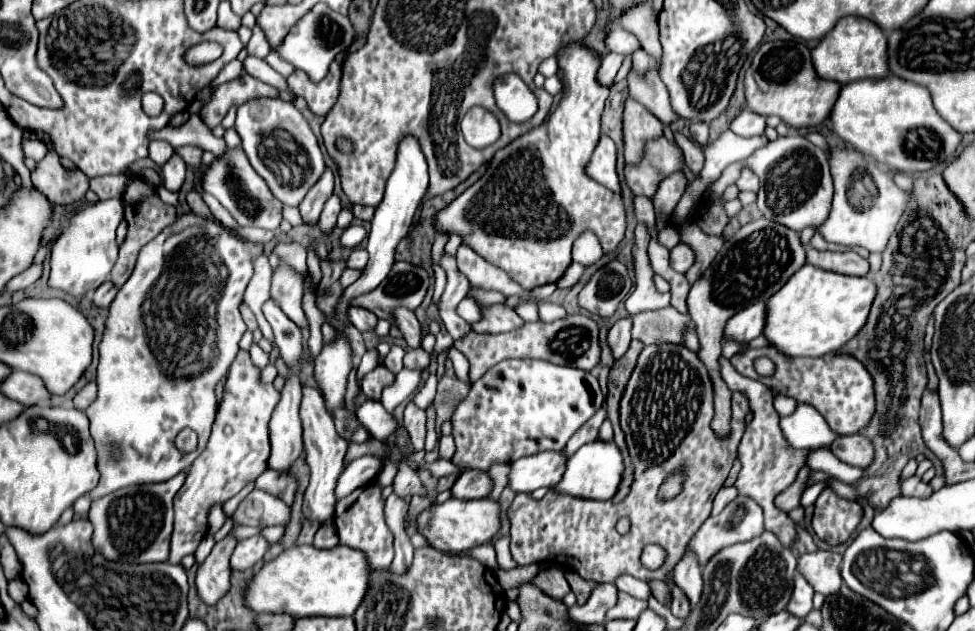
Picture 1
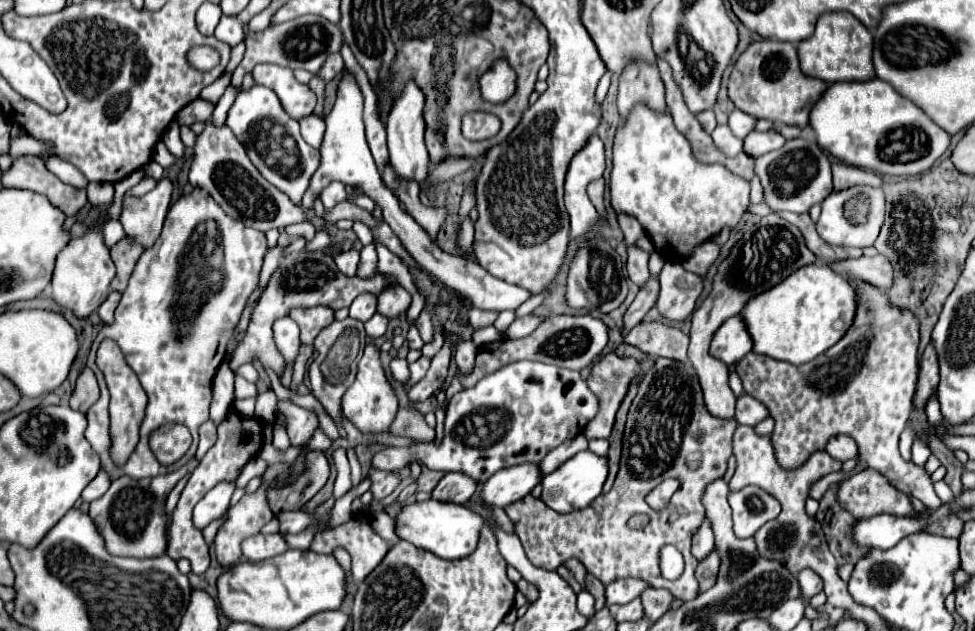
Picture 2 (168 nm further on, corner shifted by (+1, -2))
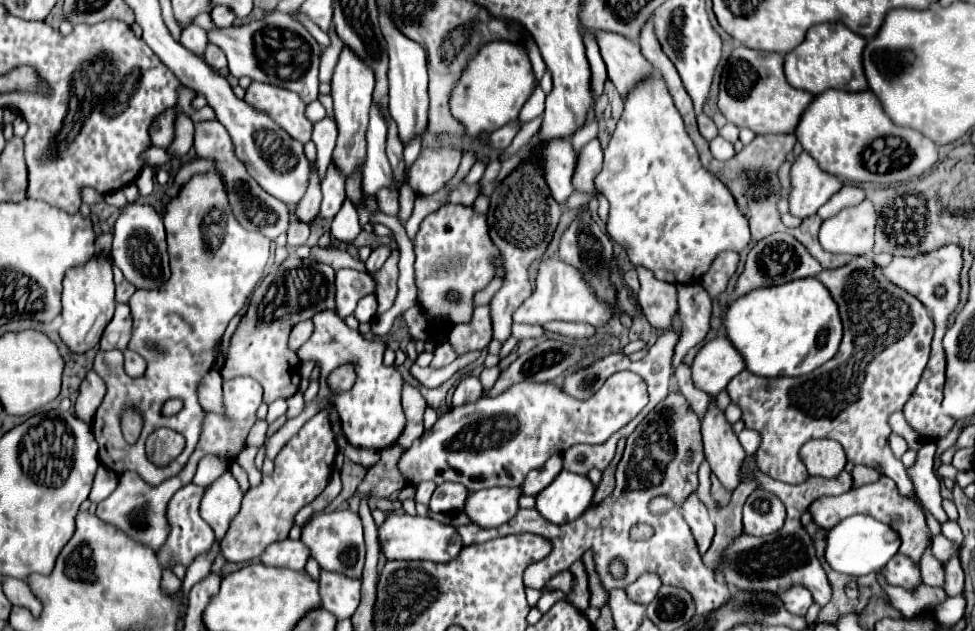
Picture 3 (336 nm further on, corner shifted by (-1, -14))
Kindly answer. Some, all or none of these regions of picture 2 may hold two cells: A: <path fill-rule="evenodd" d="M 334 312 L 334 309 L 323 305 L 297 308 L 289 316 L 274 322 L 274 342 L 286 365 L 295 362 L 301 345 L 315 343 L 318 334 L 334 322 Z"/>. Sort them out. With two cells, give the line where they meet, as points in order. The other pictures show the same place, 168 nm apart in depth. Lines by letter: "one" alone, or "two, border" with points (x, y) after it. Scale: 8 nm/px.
A: two, border (288, 316), (299, 328), (299, 342), (301, 344)

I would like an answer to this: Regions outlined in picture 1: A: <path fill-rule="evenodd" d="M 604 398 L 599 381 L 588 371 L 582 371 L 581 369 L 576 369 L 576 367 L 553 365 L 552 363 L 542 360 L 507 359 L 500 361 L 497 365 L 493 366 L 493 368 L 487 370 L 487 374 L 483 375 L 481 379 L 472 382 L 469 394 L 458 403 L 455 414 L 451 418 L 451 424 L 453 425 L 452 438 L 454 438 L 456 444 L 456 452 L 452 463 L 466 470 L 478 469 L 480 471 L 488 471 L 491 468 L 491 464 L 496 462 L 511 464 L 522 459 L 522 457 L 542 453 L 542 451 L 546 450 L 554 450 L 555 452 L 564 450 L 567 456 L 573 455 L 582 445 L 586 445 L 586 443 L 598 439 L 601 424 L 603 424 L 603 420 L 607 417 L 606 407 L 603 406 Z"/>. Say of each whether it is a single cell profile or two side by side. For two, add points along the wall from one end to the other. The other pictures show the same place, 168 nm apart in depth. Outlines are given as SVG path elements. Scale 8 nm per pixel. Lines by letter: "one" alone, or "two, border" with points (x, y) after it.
A: two, border (602, 406), (570, 437), (564, 449)

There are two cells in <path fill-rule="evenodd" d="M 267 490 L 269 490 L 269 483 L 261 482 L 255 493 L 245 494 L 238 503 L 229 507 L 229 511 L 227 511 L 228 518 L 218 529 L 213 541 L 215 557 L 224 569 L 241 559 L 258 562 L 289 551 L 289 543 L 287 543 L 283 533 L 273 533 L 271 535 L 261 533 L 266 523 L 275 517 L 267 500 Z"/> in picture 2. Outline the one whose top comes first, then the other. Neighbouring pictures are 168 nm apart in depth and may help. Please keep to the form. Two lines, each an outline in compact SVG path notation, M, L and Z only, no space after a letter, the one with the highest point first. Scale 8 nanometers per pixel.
M261 482L255 493L245 494L229 507L228 518L213 541L215 557L224 569L243 559L241 547L244 540L260 534L266 523L275 517L267 500L267 490L269 483Z
M260 532L260 534L247 537L242 543L241 549L243 559L258 562L289 551L289 543L283 533L264 535Z

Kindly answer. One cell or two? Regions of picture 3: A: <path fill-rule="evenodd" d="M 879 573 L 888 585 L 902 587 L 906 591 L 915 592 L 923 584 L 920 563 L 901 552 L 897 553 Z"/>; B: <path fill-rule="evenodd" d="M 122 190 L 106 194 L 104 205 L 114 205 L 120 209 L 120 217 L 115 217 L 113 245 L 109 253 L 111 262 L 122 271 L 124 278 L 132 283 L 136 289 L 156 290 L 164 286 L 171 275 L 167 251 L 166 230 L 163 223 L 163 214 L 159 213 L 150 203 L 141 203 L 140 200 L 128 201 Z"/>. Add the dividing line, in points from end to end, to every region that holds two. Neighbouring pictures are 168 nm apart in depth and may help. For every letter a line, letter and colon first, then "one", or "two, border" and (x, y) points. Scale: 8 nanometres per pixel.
A: one
B: one

